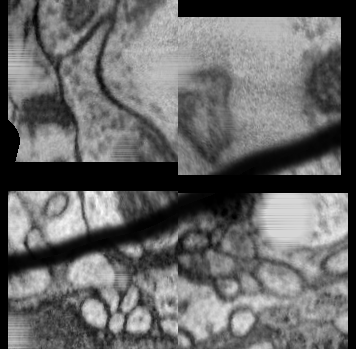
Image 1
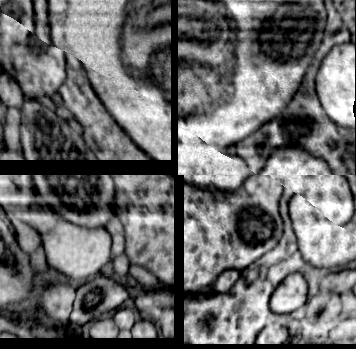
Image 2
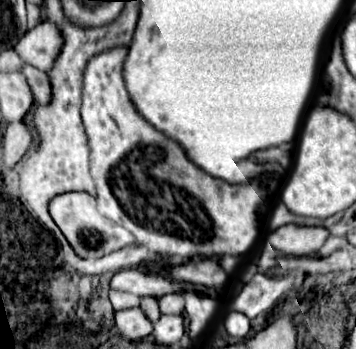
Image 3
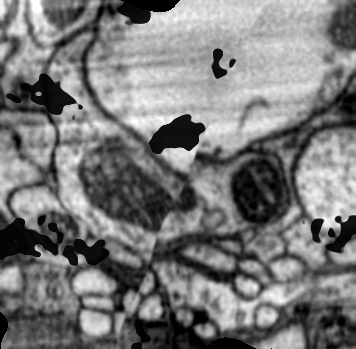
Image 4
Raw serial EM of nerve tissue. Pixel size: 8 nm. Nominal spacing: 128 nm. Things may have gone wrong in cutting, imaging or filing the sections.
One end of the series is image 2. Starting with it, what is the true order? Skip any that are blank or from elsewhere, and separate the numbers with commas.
2, 1, 4, 3

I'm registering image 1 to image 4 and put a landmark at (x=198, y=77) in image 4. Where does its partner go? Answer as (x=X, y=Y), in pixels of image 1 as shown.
(x=195, y=99)

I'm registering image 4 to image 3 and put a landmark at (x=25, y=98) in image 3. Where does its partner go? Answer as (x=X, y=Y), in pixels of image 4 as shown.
(x=1, y=93)

